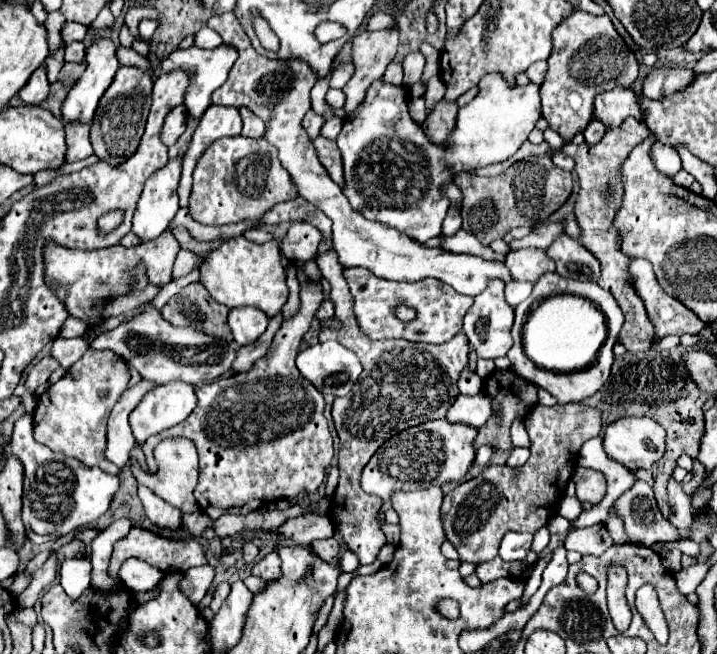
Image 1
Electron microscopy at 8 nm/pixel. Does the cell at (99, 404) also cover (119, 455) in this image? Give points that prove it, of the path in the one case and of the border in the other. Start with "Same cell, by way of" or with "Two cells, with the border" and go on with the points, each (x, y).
Two cells, with the border (120, 469), (105, 458), (104, 451), (106, 448), (107, 422), (111, 410), (115, 407), (121, 394), (128, 388)

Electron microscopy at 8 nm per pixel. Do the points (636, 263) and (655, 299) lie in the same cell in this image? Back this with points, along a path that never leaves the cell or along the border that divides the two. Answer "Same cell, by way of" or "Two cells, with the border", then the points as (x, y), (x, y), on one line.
Same cell, by way of (644, 282)

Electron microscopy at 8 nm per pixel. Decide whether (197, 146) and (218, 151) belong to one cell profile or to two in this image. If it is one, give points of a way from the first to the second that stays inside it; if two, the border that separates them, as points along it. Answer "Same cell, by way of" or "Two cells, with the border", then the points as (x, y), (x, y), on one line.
Two cells, with the border (188, 207), (192, 175), (196, 163), (203, 155), (203, 152), (213, 142), (221, 138), (241, 135)

